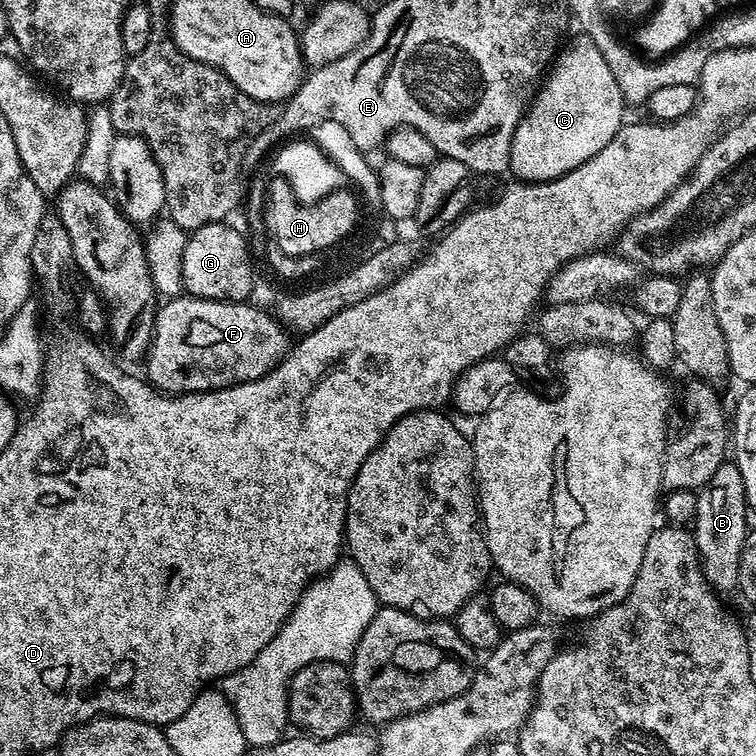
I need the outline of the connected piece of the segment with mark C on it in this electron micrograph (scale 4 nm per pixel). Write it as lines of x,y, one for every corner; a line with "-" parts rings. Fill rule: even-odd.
577,35
578,38
557,55
554,63
549,67
534,99
529,103
524,117
518,122
514,130
514,138
510,142
510,162
508,167
511,175
520,182
539,182
542,180
557,180
558,177
566,175
570,170
582,166
614,134
618,134
620,125
625,123
626,105
624,95
610,71
606,66
606,58
602,58
602,50
594,46
594,42
586,35

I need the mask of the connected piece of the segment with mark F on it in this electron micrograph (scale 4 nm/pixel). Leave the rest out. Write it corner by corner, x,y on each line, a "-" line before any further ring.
181,294
163,304
155,311
145,375
165,395
212,392
245,384
273,372
289,355
288,329
271,311
256,308
250,302
198,299

